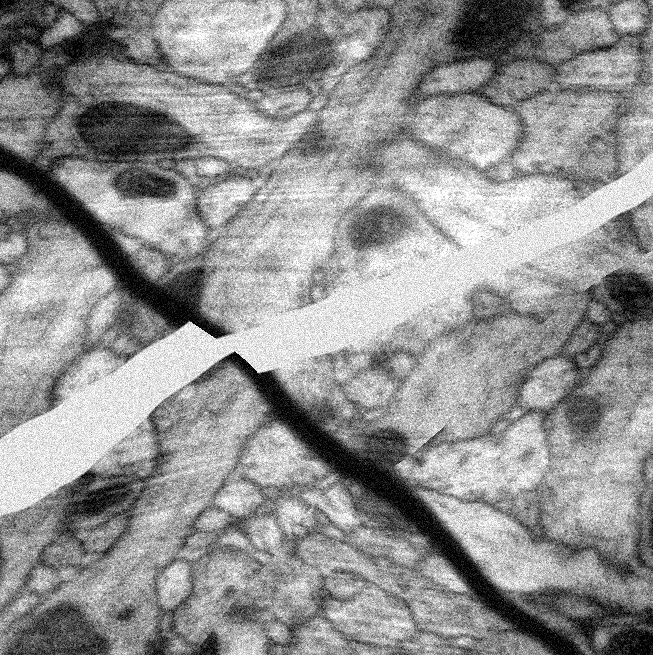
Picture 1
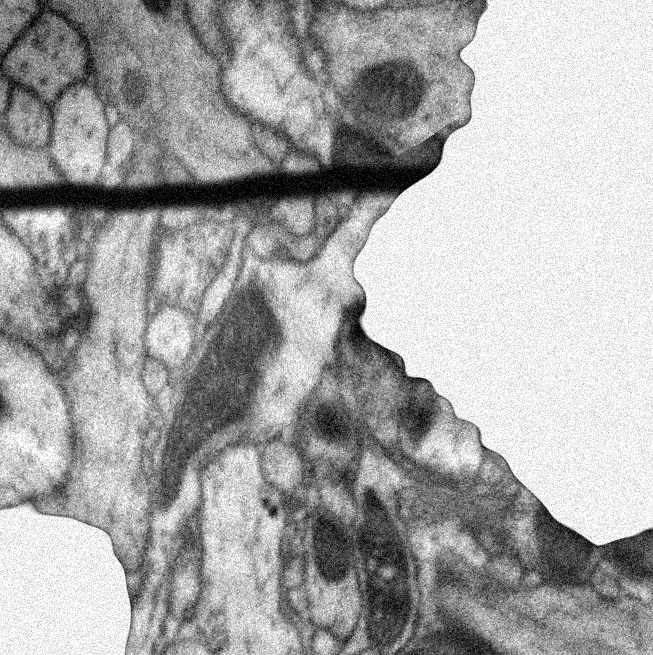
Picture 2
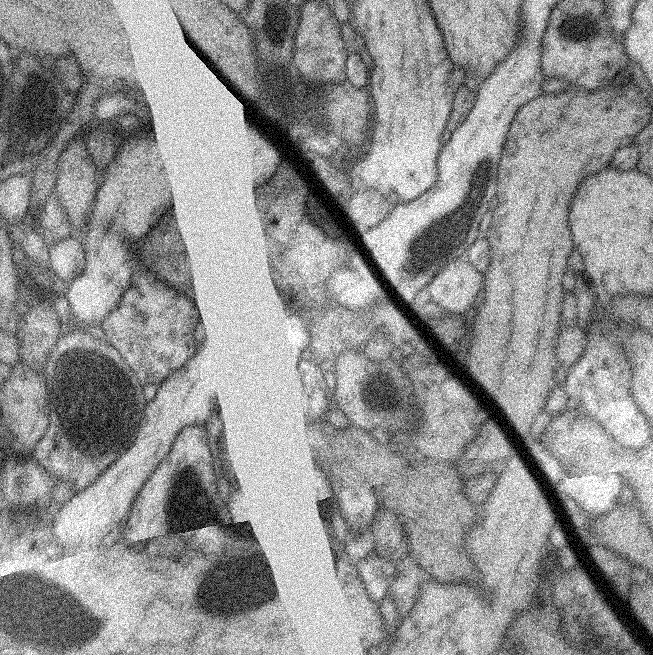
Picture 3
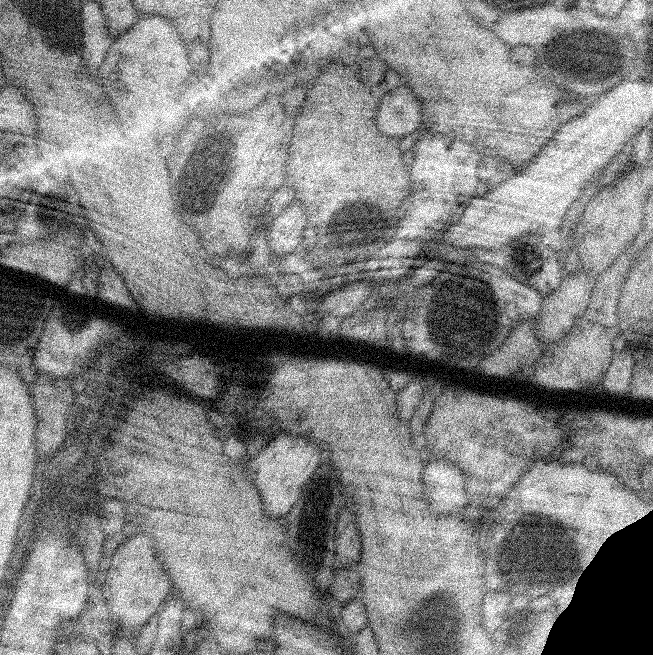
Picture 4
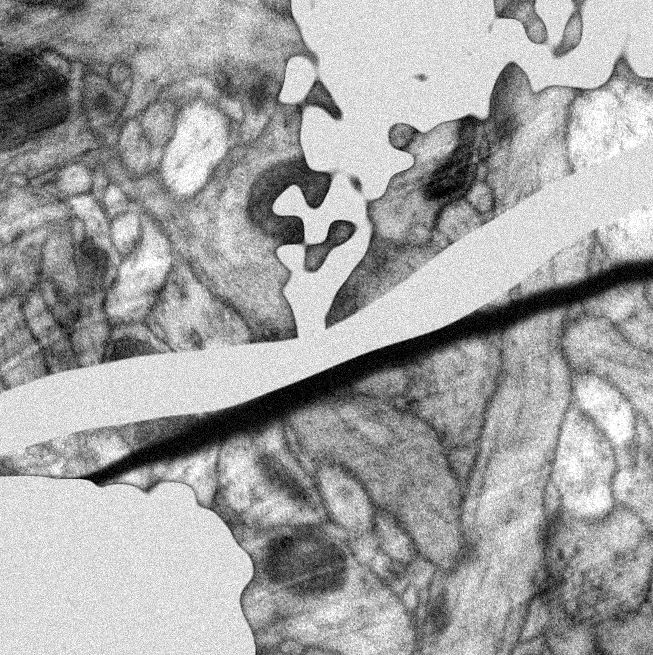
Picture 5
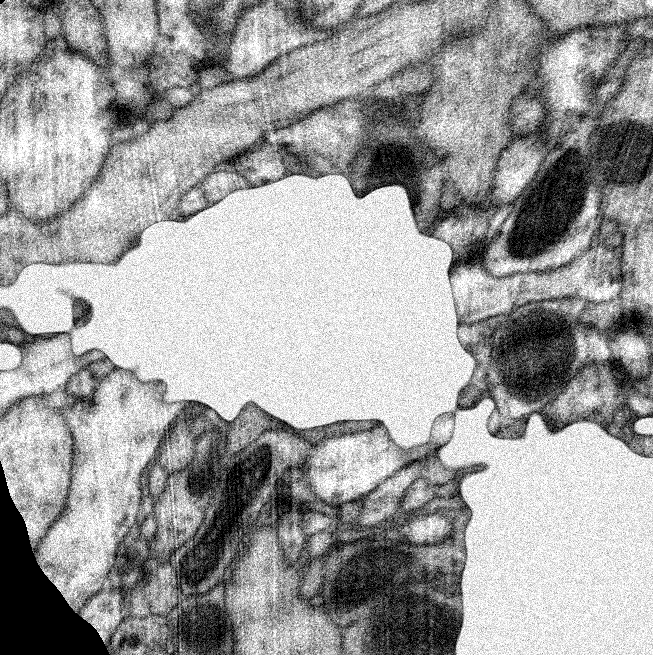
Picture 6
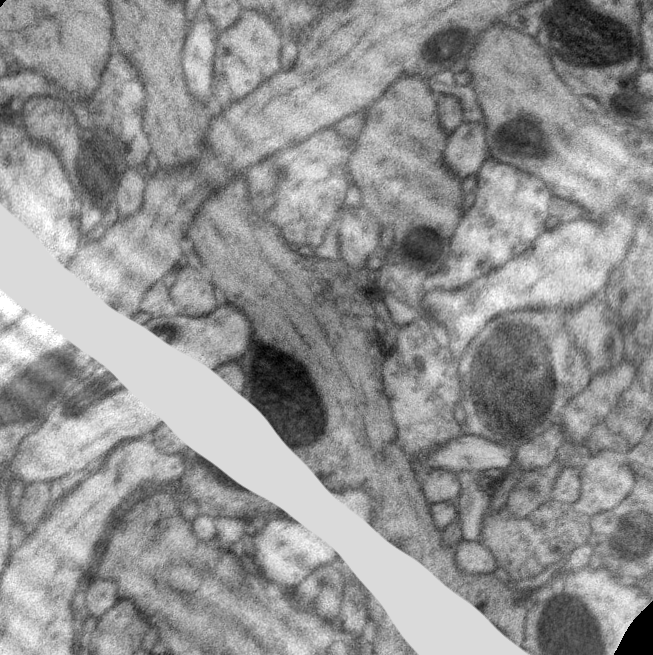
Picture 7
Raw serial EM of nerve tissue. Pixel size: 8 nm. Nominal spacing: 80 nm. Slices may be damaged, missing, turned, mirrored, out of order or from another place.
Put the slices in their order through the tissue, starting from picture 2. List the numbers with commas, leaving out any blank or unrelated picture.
2, 6, 3, 5, 7, 1, 4

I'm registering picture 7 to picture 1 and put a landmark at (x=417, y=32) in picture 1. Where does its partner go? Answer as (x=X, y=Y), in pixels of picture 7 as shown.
(x=149, y=41)

